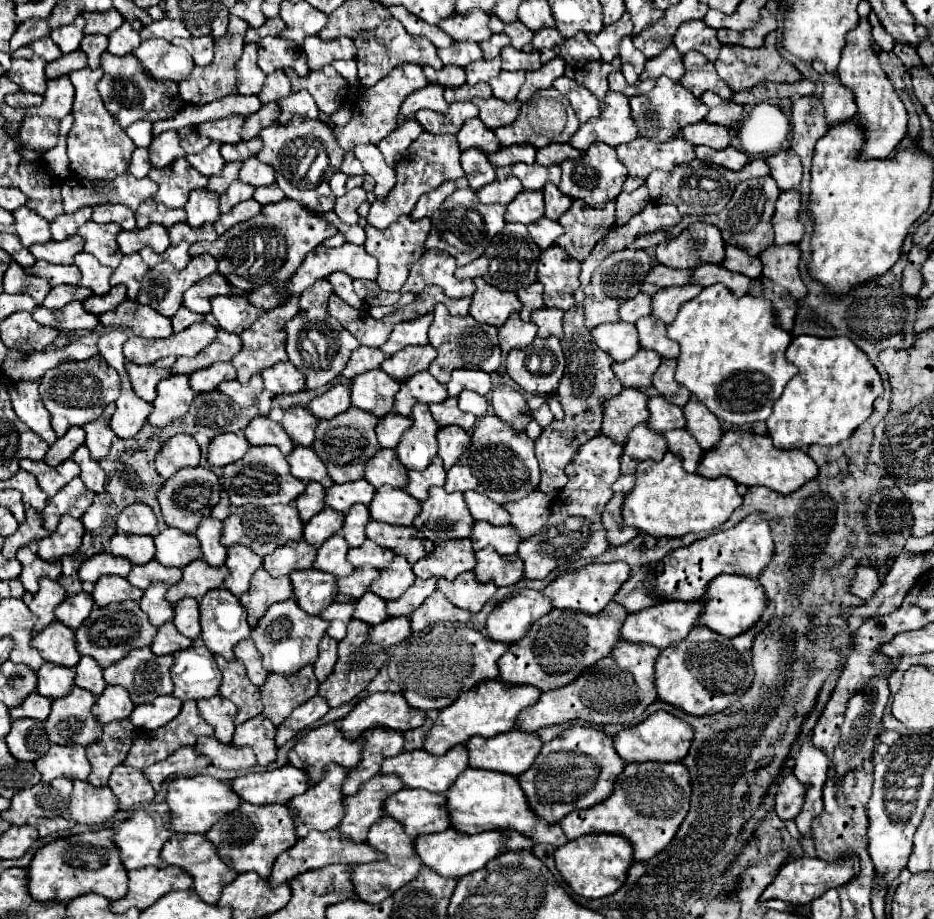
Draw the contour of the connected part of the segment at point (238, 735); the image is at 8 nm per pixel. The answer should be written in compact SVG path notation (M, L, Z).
M265 716L251 718L251 722L243 722L241 726L237 726L231 744L235 748L243 748L243 746L253 748L257 756L257 764L261 766L271 764L277 756L275 726Z

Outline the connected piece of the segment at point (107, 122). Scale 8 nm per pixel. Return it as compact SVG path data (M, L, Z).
M103 68L91 70L75 70L69 74L73 86L75 86L75 104L73 104L73 126L67 134L67 152L71 160L73 174L89 180L113 180L127 172L127 166L131 162L131 154L135 150L135 144L125 134L125 130L119 128L115 118L105 110L101 96L97 92L97 82L103 76Z

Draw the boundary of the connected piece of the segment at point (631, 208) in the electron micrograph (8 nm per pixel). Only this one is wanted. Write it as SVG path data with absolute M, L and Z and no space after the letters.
M645 186L637 188L635 192L621 192L619 198L615 198L615 226L627 224L647 204L649 204L649 192Z

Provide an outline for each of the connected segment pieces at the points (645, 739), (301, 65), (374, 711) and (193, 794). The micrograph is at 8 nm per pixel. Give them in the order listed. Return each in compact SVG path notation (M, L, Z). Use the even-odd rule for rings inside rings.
M655 712L645 722L625 728L613 736L615 752L623 758L623 762L681 762L691 746L693 730L683 720L675 718L669 712Z
M267 36L257 42L259 48L259 68L265 74L271 74L277 68L291 68L299 76L307 76L307 60L305 52L299 44L287 42L279 36Z
M379 692L357 702L357 706L341 720L341 732L347 740L361 738L369 728L383 726L407 732L425 722L425 712L407 704L401 694Z
M195 776L195 778L175 778L169 782L167 804L171 814L171 830L183 834L205 834L215 822L219 822L225 814L233 812L241 800L239 796L227 786L227 782L215 780L211 776Z

